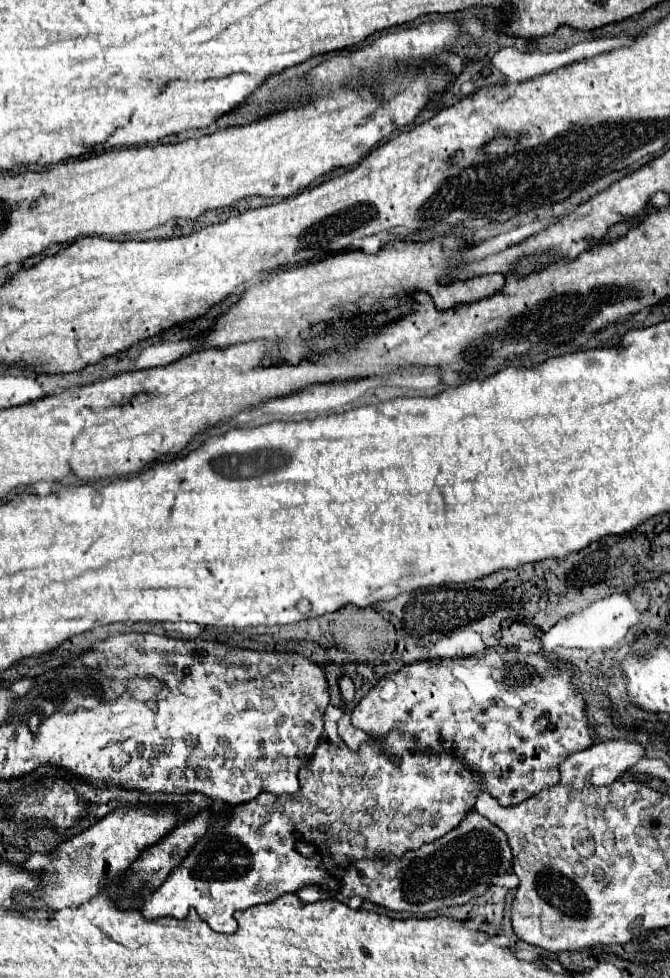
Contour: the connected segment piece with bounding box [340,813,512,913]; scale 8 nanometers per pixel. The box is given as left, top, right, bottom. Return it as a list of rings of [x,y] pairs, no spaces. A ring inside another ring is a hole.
[[[468,813],[458,829],[430,845],[422,845],[418,851],[406,853],[402,859],[390,857],[388,865],[384,865],[382,859],[356,861],[352,867],[342,871],[340,893],[344,897],[356,895],[374,901],[392,911],[426,913],[450,905],[464,905],[472,897],[484,895],[490,887],[488,877],[500,869],[508,871],[510,867],[512,851],[506,833],[486,821],[480,813]]]

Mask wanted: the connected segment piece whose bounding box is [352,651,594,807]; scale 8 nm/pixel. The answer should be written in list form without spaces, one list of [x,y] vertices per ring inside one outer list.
[[[504,653],[466,659],[420,661],[390,673],[372,687],[352,711],[352,725],[368,735],[384,737],[390,729],[410,733],[424,751],[454,751],[484,777],[484,789],[504,807],[518,805],[540,789],[556,785],[560,763],[576,751],[594,743],[586,727],[584,697],[572,685],[574,669],[560,661],[550,661],[542,653]]]

